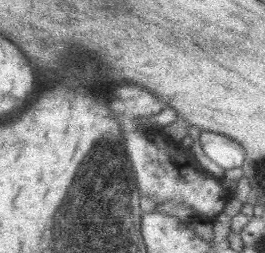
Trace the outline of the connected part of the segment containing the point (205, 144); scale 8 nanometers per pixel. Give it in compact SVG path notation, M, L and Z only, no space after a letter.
M200 130L199 140L202 150L221 168L231 170L243 166L246 150L235 140L216 132Z

